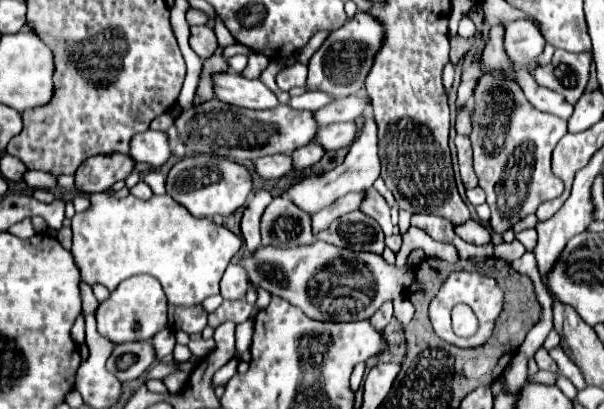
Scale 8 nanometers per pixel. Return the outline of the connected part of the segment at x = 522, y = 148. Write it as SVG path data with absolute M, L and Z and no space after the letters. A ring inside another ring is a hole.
M493 26L487 48L483 52L485 74L473 94L477 104L477 128L473 128L473 160L479 176L479 186L487 194L491 208L491 230L503 234L515 222L535 214L539 204L561 196L563 184L551 172L551 152L567 134L567 120L535 110L521 88L501 72L501 62L509 64L503 50L503 28Z

